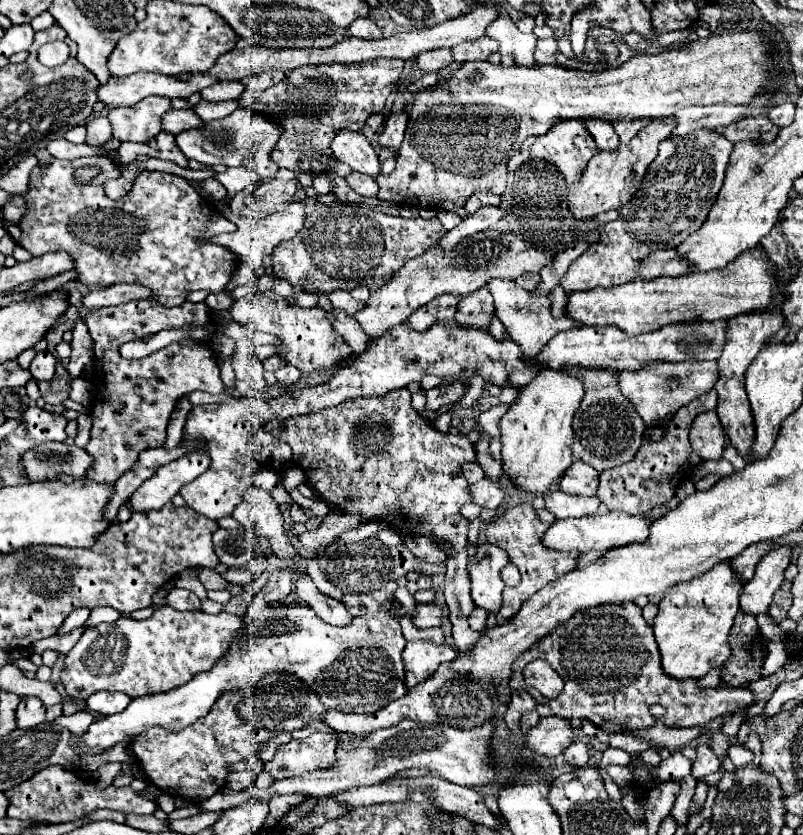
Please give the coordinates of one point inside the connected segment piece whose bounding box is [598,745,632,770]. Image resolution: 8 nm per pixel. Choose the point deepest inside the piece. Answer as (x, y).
(615, 756)

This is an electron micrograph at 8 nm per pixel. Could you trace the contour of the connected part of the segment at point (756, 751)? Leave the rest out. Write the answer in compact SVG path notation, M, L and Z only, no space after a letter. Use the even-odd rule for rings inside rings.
M754 732L748 736L748 740L743 745L746 749L754 754L752 763L754 765L759 765L761 760L761 742L758 735Z

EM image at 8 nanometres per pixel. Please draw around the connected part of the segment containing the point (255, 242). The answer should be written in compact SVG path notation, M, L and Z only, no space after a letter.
M292 202L284 212L274 212L262 220L258 218L240 218L240 216L234 216L230 210L226 212L226 216L238 226L236 232L232 234L220 234L212 240L216 240L216 244L224 244L226 248L232 248L232 252L236 252L242 260L246 262L256 262L258 266L262 264L262 260L266 256L272 254L272 250L276 248L276 244L284 242L284 240L290 240L292 236L296 236L296 232L300 232L300 228L304 226L304 210L306 210L306 204L304 202Z

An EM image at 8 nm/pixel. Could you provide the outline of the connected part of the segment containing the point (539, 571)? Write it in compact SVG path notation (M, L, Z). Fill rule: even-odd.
M524 502L518 506L508 508L502 516L498 516L494 522L490 522L484 530L486 540L500 546L512 564L518 566L520 574L522 574L522 582L516 588L504 588L504 602L502 608L498 612L498 622L502 624L504 620L508 620L510 616L514 616L520 610L520 604L524 600L528 600L534 592L538 592L544 584L548 584L550 580L562 576L564 572L570 572L576 568L576 558L580 556L578 552L552 552L548 548L544 548L540 544L540 536L546 532L544 522L538 520L536 510L532 508L532 504Z

